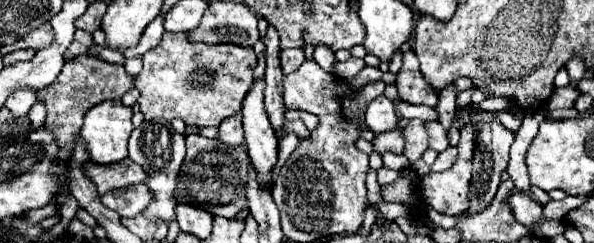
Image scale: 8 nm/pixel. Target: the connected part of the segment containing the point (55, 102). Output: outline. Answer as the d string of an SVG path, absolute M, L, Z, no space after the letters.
M79 55L73 61L65 61L61 75L57 75L57 79L53 83L49 83L49 87L43 87L37 91L37 101L43 101L47 107L45 129L55 135L55 143L59 147L57 163L51 167L51 175L57 175L59 185L61 185L61 189L53 197L53 203L57 203L57 207L61 207L71 195L71 191L67 187L67 165L73 157L73 147L77 143L85 111L101 101L121 99L133 87L133 81L135 79L127 75L123 65L113 65L113 63L105 63L105 61L101 63L95 57Z

